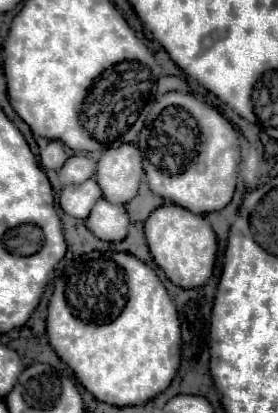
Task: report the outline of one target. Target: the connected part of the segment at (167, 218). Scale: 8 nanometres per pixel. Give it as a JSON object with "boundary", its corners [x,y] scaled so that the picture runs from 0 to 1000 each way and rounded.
{"boundary":[[[583,496],[518,540],[518,569],[561,642],[640,695],[719,695],[748,680],[777,627],[777,569],[734,521],[691,521],[662,501]]]}

